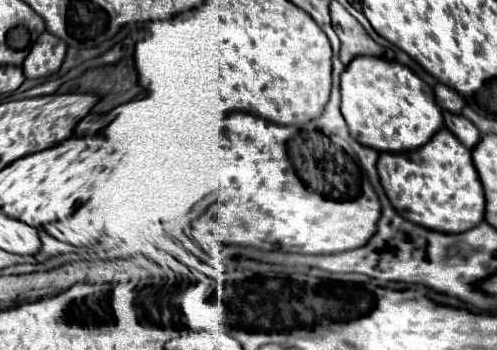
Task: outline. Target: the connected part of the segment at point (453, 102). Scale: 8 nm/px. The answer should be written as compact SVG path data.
M437 83L437 85L435 85L435 99L437 99L437 103L439 103L445 111L451 111L451 113L461 113L461 109L463 109L463 105L465 105L463 97L461 97L457 91L453 91L451 87L443 85L443 83Z

